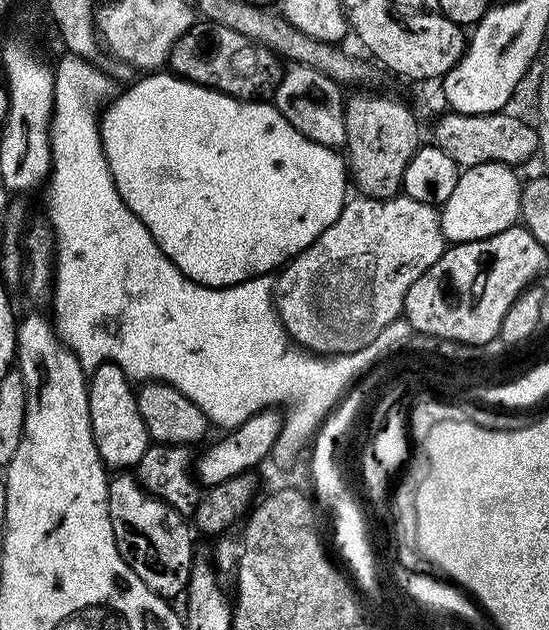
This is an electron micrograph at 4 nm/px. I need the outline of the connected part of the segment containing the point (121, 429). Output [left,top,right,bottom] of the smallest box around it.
[88,361,150,471]

